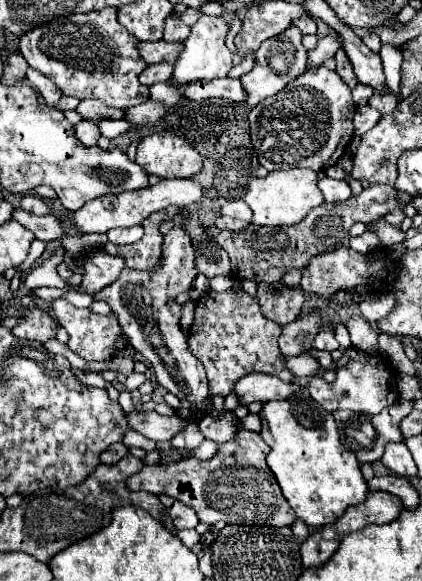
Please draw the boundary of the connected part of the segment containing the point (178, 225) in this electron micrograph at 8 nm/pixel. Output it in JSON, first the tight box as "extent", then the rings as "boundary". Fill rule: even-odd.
{"extent":[94,214,208,402],"boundary":[[[178,214],[172,222],[174,228],[164,236],[164,262],[160,270],[156,272],[140,272],[124,268],[120,278],[94,294],[94,298],[104,300],[112,312],[118,316],[120,326],[124,334],[128,336],[130,344],[150,362],[158,382],[172,394],[176,394],[182,402],[206,402],[208,388],[206,388],[206,372],[198,358],[192,358],[186,334],[180,330],[180,316],[182,316],[182,304],[176,304],[174,298],[180,292],[186,292],[198,270],[194,266],[194,250],[192,242],[188,238],[188,232],[184,230],[184,214]]]}

